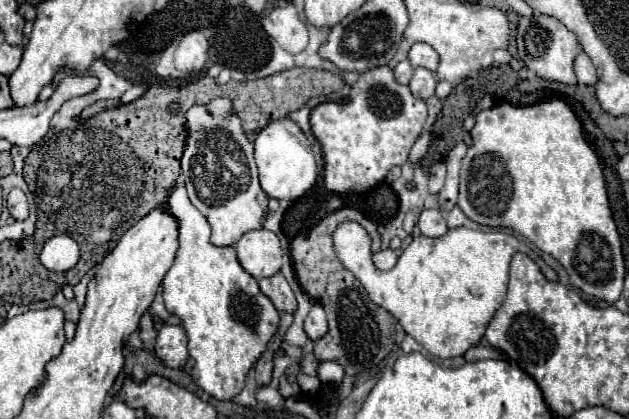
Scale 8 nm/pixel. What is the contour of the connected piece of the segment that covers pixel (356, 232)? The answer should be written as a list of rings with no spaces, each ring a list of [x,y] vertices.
[[[349,220],[335,228],[333,248],[335,248],[335,254],[341,260],[341,264],[349,272],[353,272],[353,276],[363,284],[369,298],[377,306],[389,310],[409,336],[413,336],[427,352],[431,352],[437,358],[455,358],[455,356],[463,356],[471,346],[479,344],[479,340],[483,338],[483,334],[487,330],[487,324],[491,322],[499,304],[503,304],[505,292],[507,292],[507,282],[509,282],[509,262],[515,252],[523,252],[529,258],[533,258],[539,264],[539,268],[547,280],[557,280],[555,270],[551,266],[547,266],[543,262],[543,258],[537,252],[533,252],[531,246],[519,242],[509,232],[504,232],[508,234],[481,232],[481,228],[479,230],[453,228],[445,236],[435,238],[435,240],[427,238],[427,236],[415,236],[413,242],[399,256],[397,266],[391,270],[377,270],[375,264],[371,260],[367,260],[367,230],[359,222]]]

